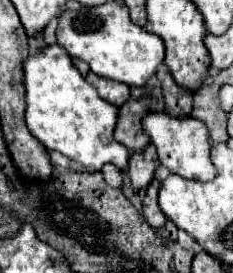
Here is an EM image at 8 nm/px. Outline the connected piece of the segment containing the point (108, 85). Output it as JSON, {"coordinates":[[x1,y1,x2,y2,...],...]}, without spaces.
{"coordinates":[[93,72,87,74,87,82,91,86,95,86,95,90,99,92,99,96,115,106,121,106,123,102,129,100,129,86,123,84,123,82,115,82,115,80,109,80,109,78,101,78]]}

